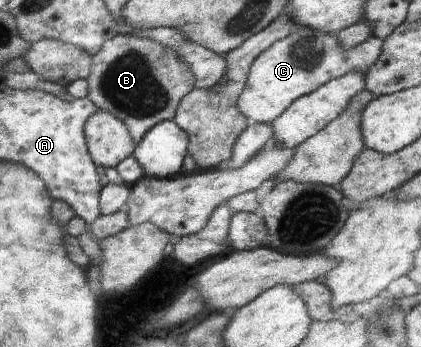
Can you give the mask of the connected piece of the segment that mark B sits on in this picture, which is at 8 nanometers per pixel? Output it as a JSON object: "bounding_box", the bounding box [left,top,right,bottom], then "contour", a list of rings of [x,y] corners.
{"bounding_box":[88,34,196,146],"contour":[[[120,34],[94,56],[92,74],[88,76],[90,99],[100,112],[112,112],[129,125],[134,140],[140,146],[142,140],[158,124],[176,119],[178,108],[186,96],[196,92],[194,70],[164,44],[152,38]]]}

